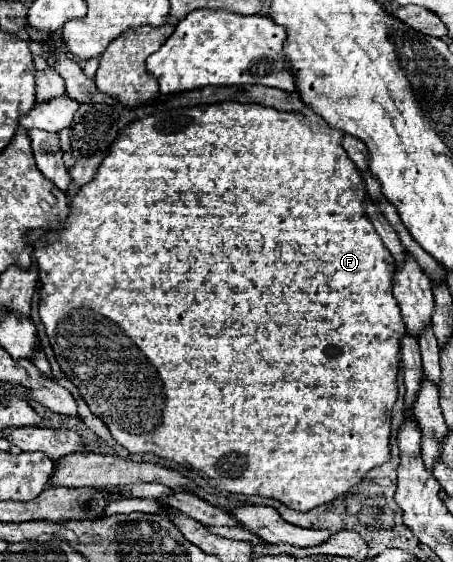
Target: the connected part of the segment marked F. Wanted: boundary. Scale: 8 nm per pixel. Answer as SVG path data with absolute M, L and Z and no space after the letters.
M227 101L207 105L207 107L189 107L189 109L171 109L161 111L157 115L147 115L135 123L131 123L121 137L115 141L115 145L109 151L109 157L99 165L97 175L91 183L83 185L79 193L71 201L71 213L67 219L67 225L59 233L45 233L37 239L33 249L33 257L41 269L41 305L39 315L47 329L47 337L51 341L51 347L55 351L55 357L65 371L65 375L71 379L71 383L81 391L85 403L89 409L101 417L101 421L109 427L113 439L121 443L129 453L155 453L161 459L171 459L179 465L193 467L201 471L201 475L207 479L211 487L217 487L221 491L229 493L243 493L243 495L261 495L281 501L283 505L299 511L309 511L317 505L329 503L335 497L349 491L353 485L357 485L367 471L373 467L389 461L389 435L391 435L391 411L397 401L397 371L399 371L399 351L401 351L401 337L407 333L405 323L399 313L399 305L391 293L393 289L393 273L395 273L395 261L391 253L385 249L381 237L375 233L373 223L369 221L365 213L365 185L363 179L353 165L353 161L347 157L341 141L345 133L339 129L331 129L321 117L317 117L311 109L305 113L283 113L277 109L269 109L263 105L243 105L237 101Z

